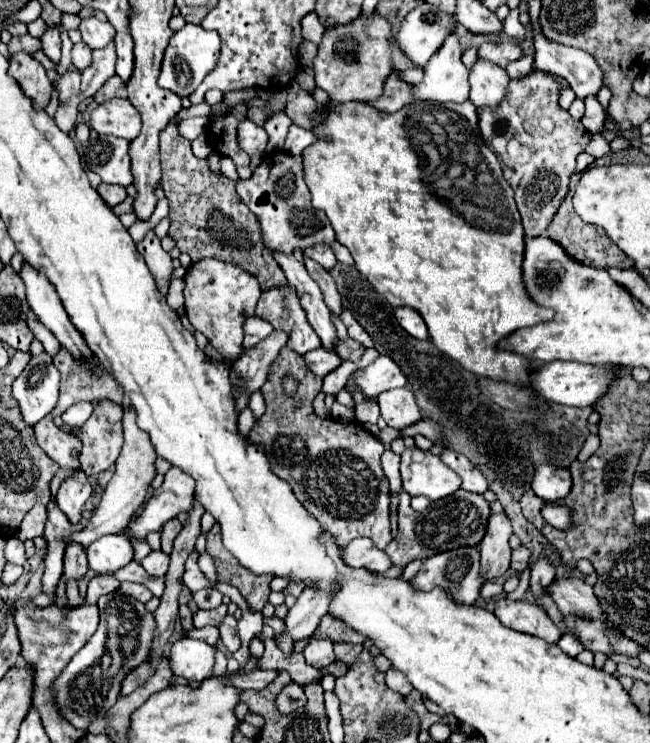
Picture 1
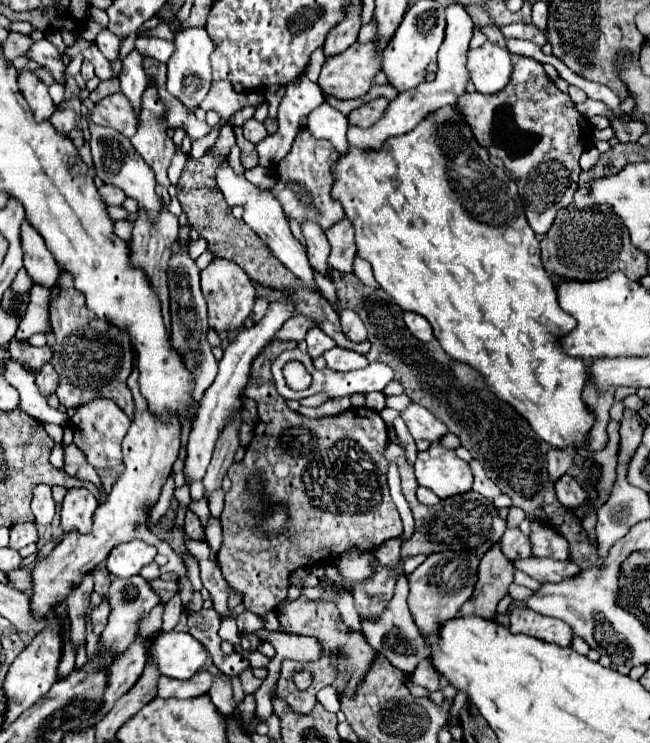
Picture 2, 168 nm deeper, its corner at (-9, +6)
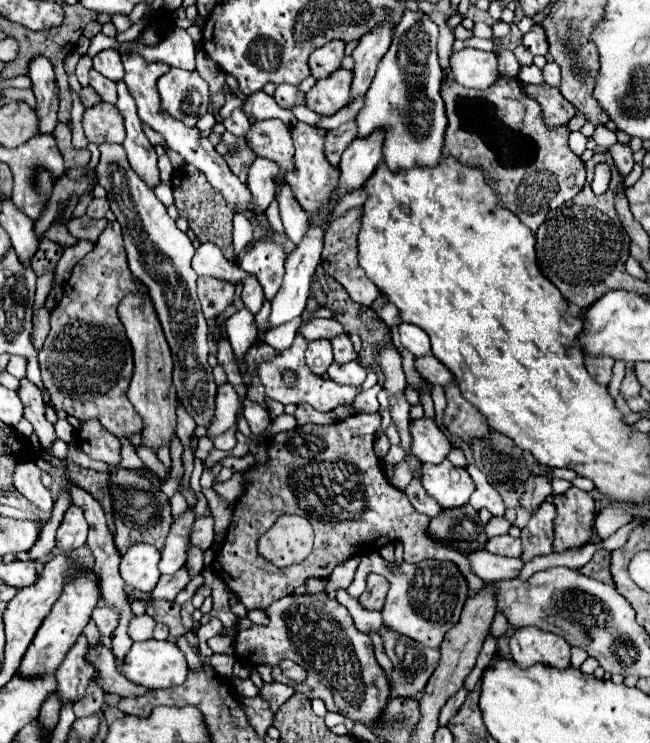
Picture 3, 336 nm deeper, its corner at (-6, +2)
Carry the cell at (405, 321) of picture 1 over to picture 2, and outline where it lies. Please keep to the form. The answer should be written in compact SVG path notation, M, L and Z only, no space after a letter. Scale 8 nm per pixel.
M405 312L405 324L407 324L409 332L411 332L413 336L417 336L417 340L421 340L421 342L433 340L431 324L429 324L423 316L419 316L419 314L415 314L415 312Z

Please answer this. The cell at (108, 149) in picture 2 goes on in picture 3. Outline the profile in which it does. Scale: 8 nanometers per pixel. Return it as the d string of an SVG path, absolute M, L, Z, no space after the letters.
M102 144L98 150L100 162L96 164L96 178L108 194L110 210L122 224L130 272L148 288L170 344L174 356L174 386L178 392L178 402L186 408L198 426L204 426L214 412L216 382L208 364L208 324L196 296L198 274L190 266L196 248L192 246L190 238L178 230L176 220L168 216L164 204L154 196L148 184L134 172L122 144Z

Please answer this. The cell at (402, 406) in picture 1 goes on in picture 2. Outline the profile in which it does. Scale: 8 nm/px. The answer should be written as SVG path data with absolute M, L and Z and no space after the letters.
M411 404L405 412L401 412L401 418L405 420L409 434L415 440L439 442L447 434L445 424L441 424L441 420L437 420L427 408L419 404Z

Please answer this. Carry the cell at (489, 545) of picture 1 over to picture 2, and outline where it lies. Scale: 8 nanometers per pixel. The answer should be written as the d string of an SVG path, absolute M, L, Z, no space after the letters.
M495 544L479 562L479 580L475 584L473 596L461 606L459 618L463 616L481 616L485 620L495 618L495 608L499 600L507 594L509 584L513 582L515 568Z

